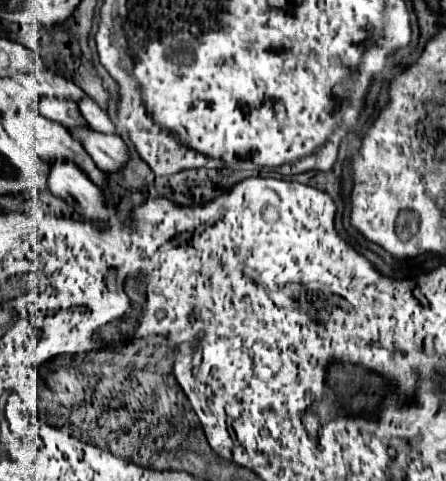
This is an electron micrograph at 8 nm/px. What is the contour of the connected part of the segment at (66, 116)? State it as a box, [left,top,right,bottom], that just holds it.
[38,95,86,129]

